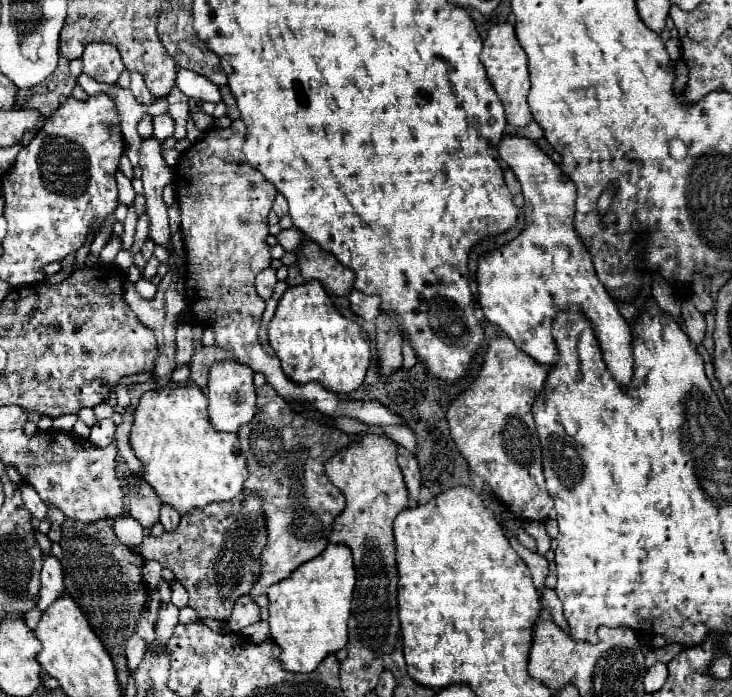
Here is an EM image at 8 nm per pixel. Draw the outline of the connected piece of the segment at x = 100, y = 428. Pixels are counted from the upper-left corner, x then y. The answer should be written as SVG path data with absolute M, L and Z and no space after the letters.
M107 418L107 420L97 420L93 426L91 426L91 436L89 436L89 440L93 440L93 444L95 446L99 446L99 444L109 444L109 442L113 442L113 436L115 436L115 422L111 420L111 418Z

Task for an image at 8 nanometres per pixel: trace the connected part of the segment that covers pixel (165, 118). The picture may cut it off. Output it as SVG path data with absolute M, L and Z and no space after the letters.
M161 114L161 116L155 116L155 118L153 118L155 138L161 142L161 146L163 146L163 142L165 142L167 138L173 136L173 132L175 132L173 126L175 126L175 122L173 122L173 118L171 118L169 114Z

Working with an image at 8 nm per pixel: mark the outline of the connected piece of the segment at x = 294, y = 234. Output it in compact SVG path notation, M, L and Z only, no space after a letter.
M297 228L281 230L281 232L277 234L277 244L281 244L287 252L297 252L301 240L303 240L303 234L301 234Z

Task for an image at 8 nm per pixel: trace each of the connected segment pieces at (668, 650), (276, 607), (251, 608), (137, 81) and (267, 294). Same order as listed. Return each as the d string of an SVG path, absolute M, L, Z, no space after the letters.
M669 644L669 646L663 646L659 650L649 650L649 654L645 656L645 666L651 668L655 662L671 662L683 648L679 644Z
M329 544L325 552L291 572L285 580L267 590L271 638L281 648L281 666L295 674L313 672L321 660L347 646L351 596L355 588L355 568L349 548Z
M245 594L241 598L237 598L235 606L233 606L233 614L229 618L229 628L233 632L239 632L245 626L251 626L259 622L259 606Z
M131 72L131 92L135 94L135 98L137 98L137 102L141 102L143 104L143 76L141 74L137 74L137 72Z
M267 268L265 272L259 272L257 278L255 278L255 290L263 300L271 298L275 284L277 284L277 278L275 278L275 270L273 268Z

